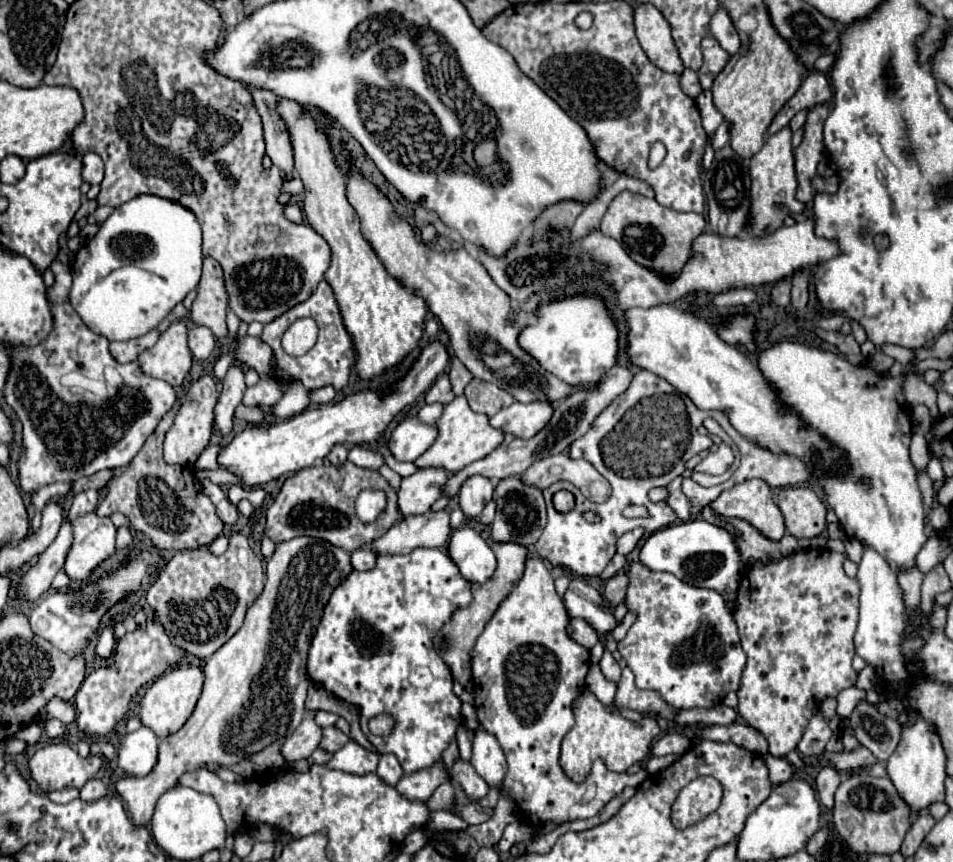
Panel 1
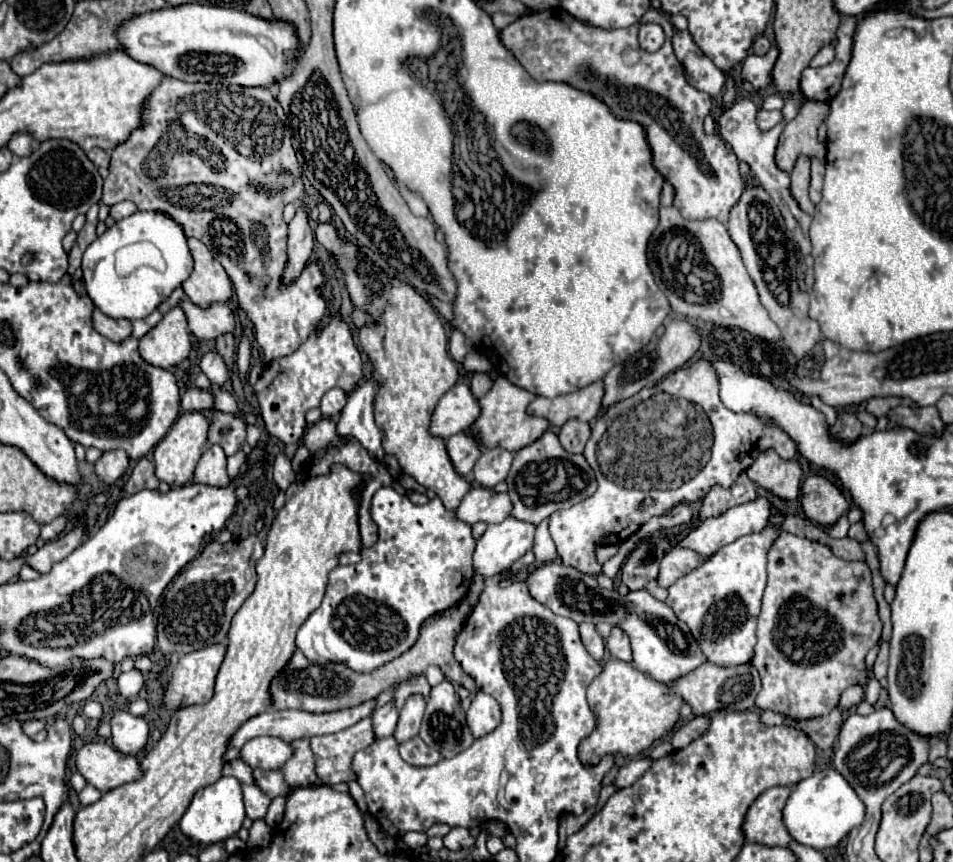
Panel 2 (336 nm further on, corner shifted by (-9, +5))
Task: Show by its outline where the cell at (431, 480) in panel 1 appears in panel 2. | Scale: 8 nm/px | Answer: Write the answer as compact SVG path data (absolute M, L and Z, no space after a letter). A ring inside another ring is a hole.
M459 432L451 438L447 438L445 446L447 446L447 454L449 454L457 474L461 474L461 476L467 476L473 470L475 460L481 456L481 448L475 442L475 438L467 436L465 432Z

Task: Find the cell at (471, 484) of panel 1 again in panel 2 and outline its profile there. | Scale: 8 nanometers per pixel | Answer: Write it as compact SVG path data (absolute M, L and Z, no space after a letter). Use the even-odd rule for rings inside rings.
M503 448L485 450L473 468L475 482L481 484L483 488L493 488L495 484L503 482L511 470L511 460L513 454Z

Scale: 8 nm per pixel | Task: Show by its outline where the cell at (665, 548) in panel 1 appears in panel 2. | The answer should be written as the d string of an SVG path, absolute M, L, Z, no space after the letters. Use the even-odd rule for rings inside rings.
M759 498L755 502L747 502L747 504L741 504L741 506L735 506L735 508L729 508L727 512L723 512L717 518L707 518L703 522L699 522L699 526L695 526L687 536L679 538L675 542L675 546L691 548L693 552L699 552L701 556L711 556L719 548L727 546L729 542L735 542L737 538L741 538L745 534L761 532L767 524L769 524L769 500L767 498Z

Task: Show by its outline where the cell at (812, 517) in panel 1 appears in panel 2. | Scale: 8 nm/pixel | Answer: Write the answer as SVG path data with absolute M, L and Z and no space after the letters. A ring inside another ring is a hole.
M807 476L801 486L801 508L809 520L823 528L831 528L847 512L849 502L829 480Z

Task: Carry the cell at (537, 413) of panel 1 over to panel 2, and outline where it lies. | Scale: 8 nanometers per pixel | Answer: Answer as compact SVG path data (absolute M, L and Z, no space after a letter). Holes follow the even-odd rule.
M593 382L587 388L581 388L577 392L557 396L557 398L545 398L537 396L529 408L527 414L545 418L551 426L561 428L567 420L593 420L601 410L601 398L603 398L603 382Z

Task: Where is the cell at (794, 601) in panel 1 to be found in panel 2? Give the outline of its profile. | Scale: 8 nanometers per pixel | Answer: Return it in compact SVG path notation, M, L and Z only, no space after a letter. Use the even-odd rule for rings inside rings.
M781 532L779 538L771 544L771 548L767 552L767 588L763 594L763 608L761 608L761 614L757 618L757 646L755 646L753 658L751 658L751 664L757 668L759 678L761 678L761 692L755 698L755 706L761 710L773 710L773 712L783 714L783 716L793 718L793 720L807 720L807 718L817 718L817 716L829 714L837 706L839 696L845 688L849 688L853 684L859 684L859 686L867 684L869 672L865 666L865 656L879 642L879 638L881 638L881 620L877 616L877 600L873 594L869 566L865 562L845 562L845 560L837 558L831 552L831 548L827 548L825 544L807 540L807 538L799 538L795 534ZM799 620L807 622L807 634L799 634L799 630L795 628L795 622L799 622Z

